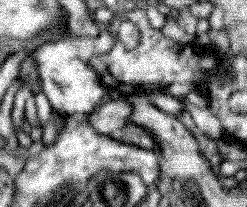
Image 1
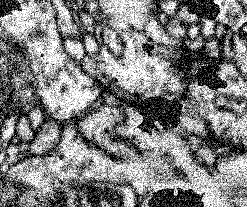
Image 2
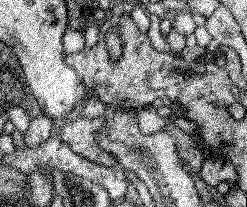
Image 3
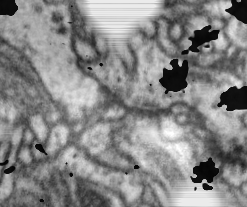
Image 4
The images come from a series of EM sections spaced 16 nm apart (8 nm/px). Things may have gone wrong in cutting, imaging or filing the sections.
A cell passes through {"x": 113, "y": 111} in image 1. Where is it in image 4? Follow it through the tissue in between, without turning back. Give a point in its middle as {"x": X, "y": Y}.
{"x": 96, "y": 141}

